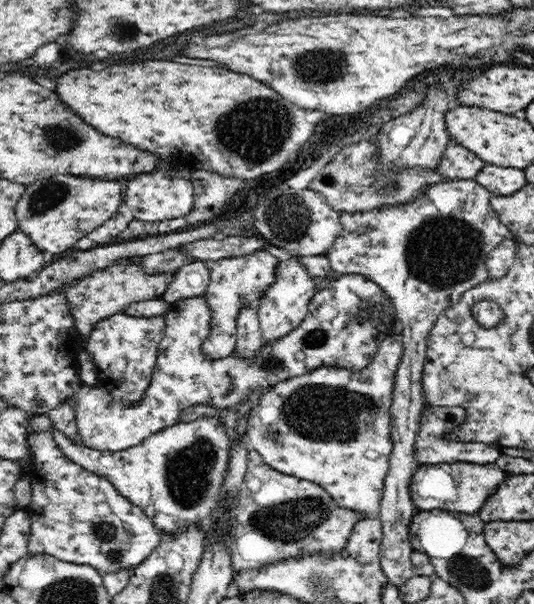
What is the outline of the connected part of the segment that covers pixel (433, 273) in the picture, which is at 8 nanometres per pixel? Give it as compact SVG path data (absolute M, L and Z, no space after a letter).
M476 179L452 180L432 186L419 201L404 206L374 210L367 214L341 214L342 233L326 255L332 271L341 274L367 275L372 281L379 283L395 305L397 319L403 328L400 333L403 336L403 351L395 374L391 403L391 438L393 439L391 467L385 479L384 495L378 513L383 525L380 566L395 586L404 585L415 576L411 562L415 547L412 545L410 535L411 523L417 511L409 497L409 486L414 469L419 463L414 455L413 445L420 430L422 405L425 401L423 373L429 331L444 308L456 303L464 291L488 280L485 261L489 251L492 251L503 239L512 240L515 235L507 224L502 223L497 211L492 207L492 197L492 192L480 185Z

